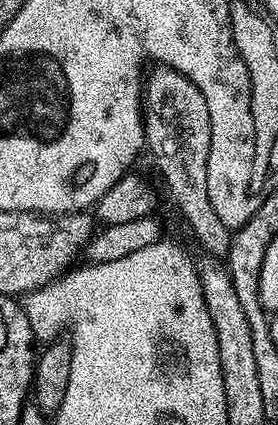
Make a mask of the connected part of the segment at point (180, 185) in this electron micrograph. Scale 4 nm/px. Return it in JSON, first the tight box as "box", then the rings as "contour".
{"box":[142,67,233,259],"contour":[[[156,67],[153,68],[153,73],[149,72],[147,76],[143,78],[142,81],[142,108],[144,111],[144,144],[146,146],[147,152],[152,152],[152,157],[156,160],[156,169],[160,172],[160,177],[164,180],[164,185],[168,188],[168,197],[170,200],[176,204],[176,209],[180,212],[180,217],[182,220],[188,224],[188,229],[190,232],[196,236],[196,241],[205,250],[203,251],[207,256],[214,257],[217,259],[227,258],[230,247],[232,246],[232,235],[233,230],[230,228],[229,222],[224,220],[223,215],[217,215],[214,211],[214,203],[210,199],[210,187],[206,187],[206,163],[210,163],[210,111],[206,107],[206,99],[204,98],[204,90],[197,87],[195,81],[182,75],[178,71],[169,69],[167,67]]]}

